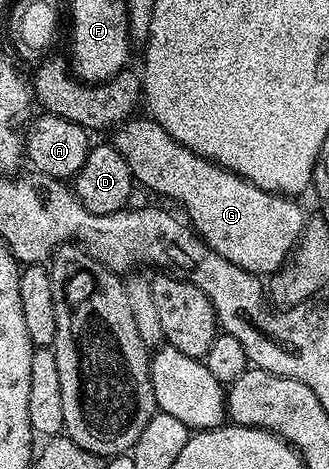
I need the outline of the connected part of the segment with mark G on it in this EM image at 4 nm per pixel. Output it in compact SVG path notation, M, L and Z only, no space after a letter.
M131 118L125 124L119 124L112 132L114 149L124 158L124 162L128 162L135 181L141 187L143 184L144 187L151 188L156 195L163 196L166 200L175 200L186 211L184 216L190 227L208 247L220 254L220 258L228 258L228 262L255 274L277 272L286 263L290 253L295 251L306 231L308 213L298 205L299 201L289 196L279 196L276 192L266 192L251 180L198 156L176 142L176 138L172 138L172 134L168 134L168 130L164 130L164 126L160 126L152 118L138 119Z

